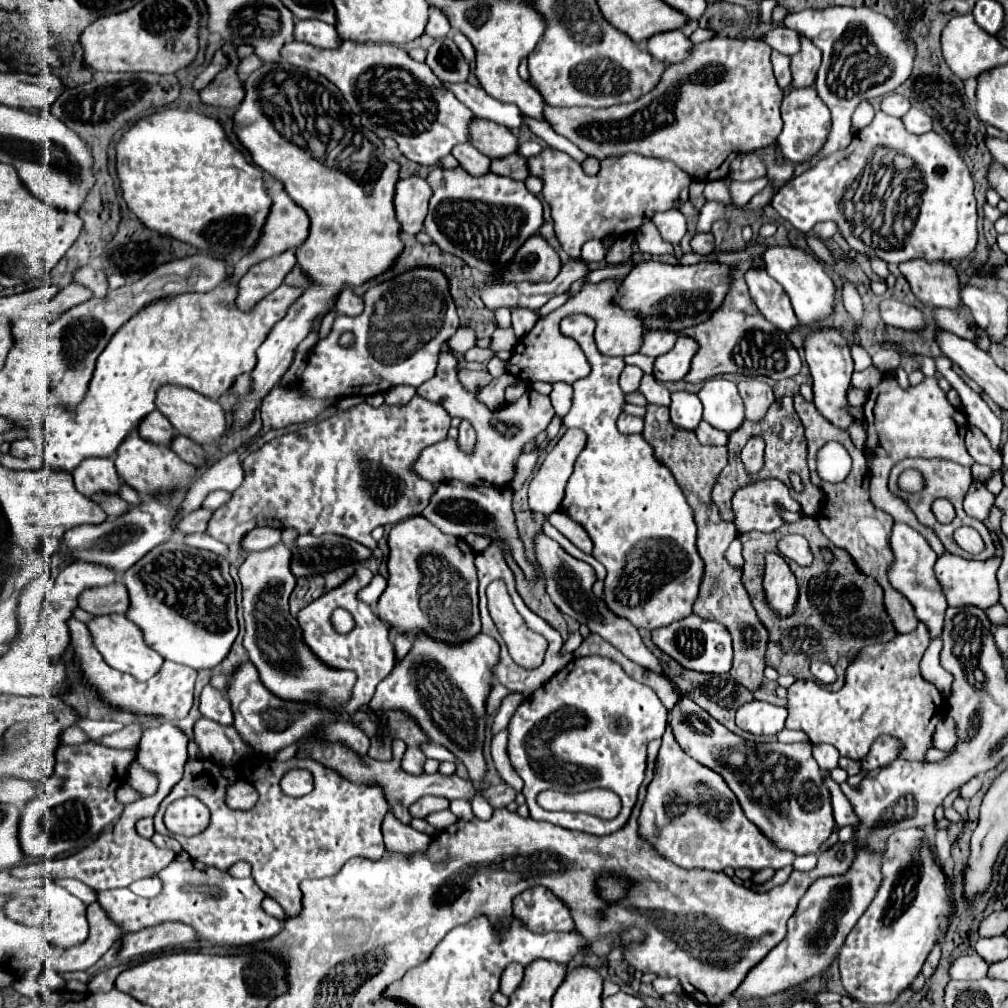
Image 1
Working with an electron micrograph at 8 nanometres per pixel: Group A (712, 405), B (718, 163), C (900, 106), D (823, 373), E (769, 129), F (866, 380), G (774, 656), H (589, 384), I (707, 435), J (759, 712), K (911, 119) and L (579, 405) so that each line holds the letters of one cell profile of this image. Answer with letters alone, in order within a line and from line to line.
A
B E
C
D
F
G
H L
I
J
K

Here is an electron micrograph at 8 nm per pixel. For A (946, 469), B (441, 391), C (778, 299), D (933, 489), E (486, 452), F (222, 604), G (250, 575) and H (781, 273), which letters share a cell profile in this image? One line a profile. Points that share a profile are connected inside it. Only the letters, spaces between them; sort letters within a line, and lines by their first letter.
A D
B E
C
F
G
H

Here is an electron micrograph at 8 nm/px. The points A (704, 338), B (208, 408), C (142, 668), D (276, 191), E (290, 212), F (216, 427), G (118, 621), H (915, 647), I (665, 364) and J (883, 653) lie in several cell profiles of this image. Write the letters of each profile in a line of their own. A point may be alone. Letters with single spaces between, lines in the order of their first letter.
A
B F
C G
D E
H J
I

